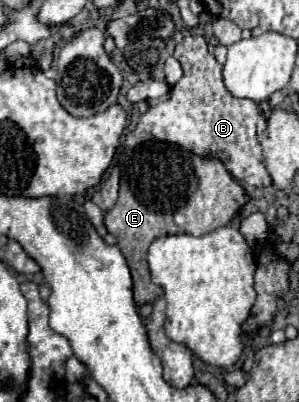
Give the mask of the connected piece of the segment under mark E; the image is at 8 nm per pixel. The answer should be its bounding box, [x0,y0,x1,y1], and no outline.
[104,142,250,306]

